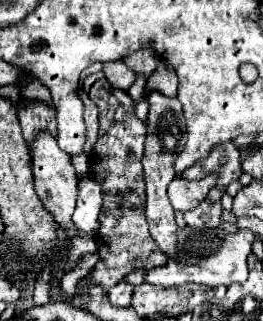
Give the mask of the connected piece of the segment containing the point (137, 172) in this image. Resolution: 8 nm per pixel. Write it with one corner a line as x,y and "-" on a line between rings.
107,79
95,81
95,85
89,91
91,101
95,101
99,109
99,141
95,145
95,151
89,159
91,173
103,187
103,211
101,211
101,227
97,233
97,245
99,245
99,263
95,271
91,271
81,283
83,289
89,281
97,281
103,285
105,291
109,291
113,285
117,285
125,275
129,275
135,269
153,269
167,263
167,255
161,249
139,249
139,245
149,243
149,229
145,221
145,181
143,181
143,143
145,143
145,123
137,121
137,115
133,111
133,99
121,91
109,85

